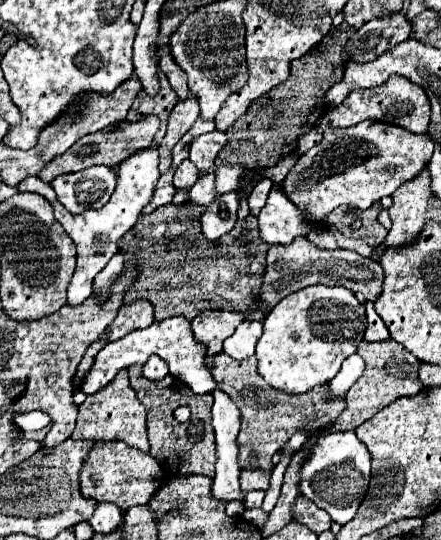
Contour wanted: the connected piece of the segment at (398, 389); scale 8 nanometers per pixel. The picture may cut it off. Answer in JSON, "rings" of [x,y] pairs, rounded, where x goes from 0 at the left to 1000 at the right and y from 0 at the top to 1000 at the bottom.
{"rings":[[[884,626],[884,630],[866,630],[866,633],[816,633],[812,656],[830,670],[825,693],[789,722],[785,759],[766,770],[766,781],[757,789],[748,789],[744,796],[807,796],[821,781],[844,774],[866,756],[884,752],[898,737],[939,733],[961,719],[961,711],[948,700],[948,681],[952,681],[948,663],[939,656],[921,652],[916,641],[902,637],[898,630]]]}

